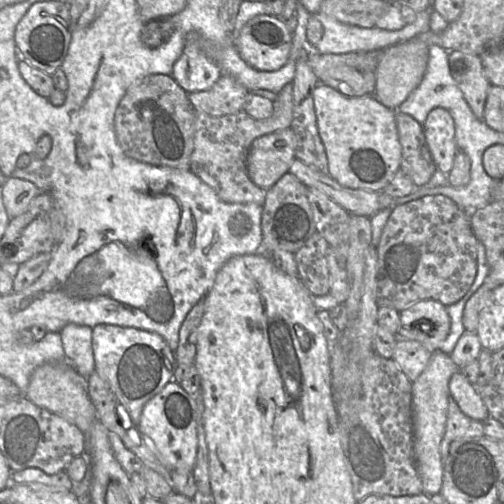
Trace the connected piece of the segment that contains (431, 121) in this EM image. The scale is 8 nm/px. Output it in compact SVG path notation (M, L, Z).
M444 108L432 109L423 124L423 132L437 169L448 174L457 154L455 125L452 116Z

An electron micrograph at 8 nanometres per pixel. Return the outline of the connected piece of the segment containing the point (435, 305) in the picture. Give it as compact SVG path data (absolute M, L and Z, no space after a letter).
M432 299L418 301L402 310L400 322L397 339L418 341L432 353L439 351L451 326L446 306Z

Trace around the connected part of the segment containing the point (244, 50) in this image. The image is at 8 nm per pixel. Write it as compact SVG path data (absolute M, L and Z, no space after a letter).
M261 14L240 30L235 45L242 59L262 71L276 71L285 65L292 48L293 33L277 16Z

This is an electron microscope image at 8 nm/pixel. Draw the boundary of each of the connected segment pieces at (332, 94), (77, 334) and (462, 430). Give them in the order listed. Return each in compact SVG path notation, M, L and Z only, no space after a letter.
M323 83L315 88L313 100L327 156L327 173L345 187L383 192L401 163L396 110L384 106L374 95L348 97Z
M68 324L60 331L61 341L68 363L85 379L95 371L92 348L92 328Z
M449 397L446 428L440 444L443 463L448 458L449 446L457 438L479 438L484 436L483 421L474 420L466 416L455 400Z

